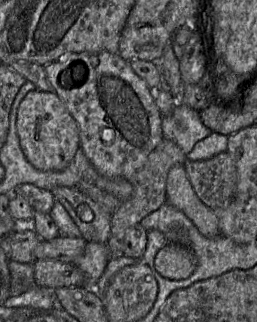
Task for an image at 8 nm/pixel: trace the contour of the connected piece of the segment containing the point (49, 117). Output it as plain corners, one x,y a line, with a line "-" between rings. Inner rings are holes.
29,91
18,107
16,127
21,149
37,170
61,170
80,149
77,122
54,91

